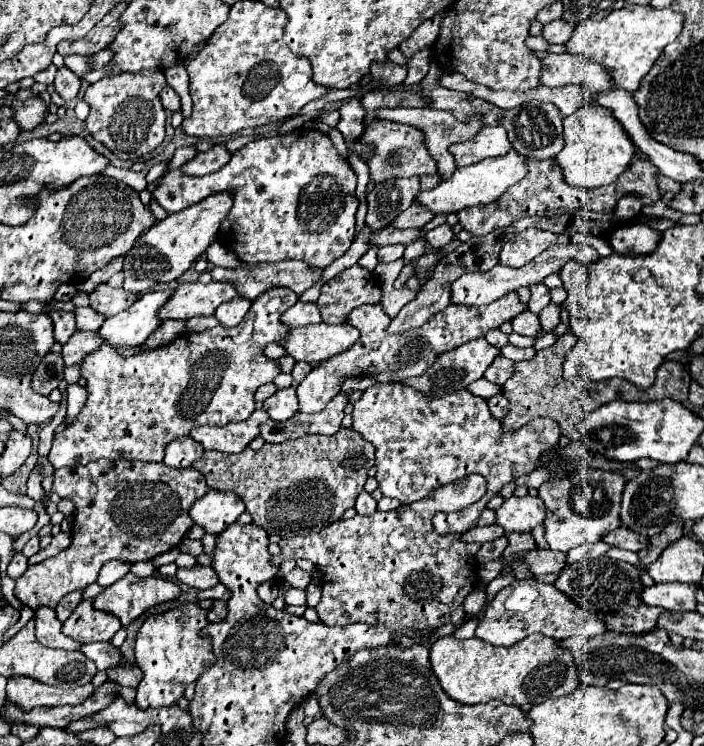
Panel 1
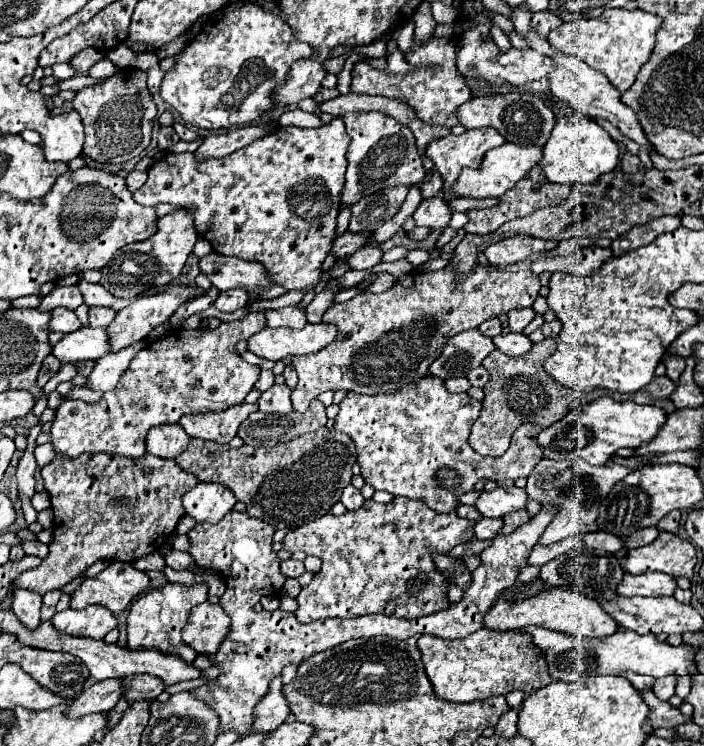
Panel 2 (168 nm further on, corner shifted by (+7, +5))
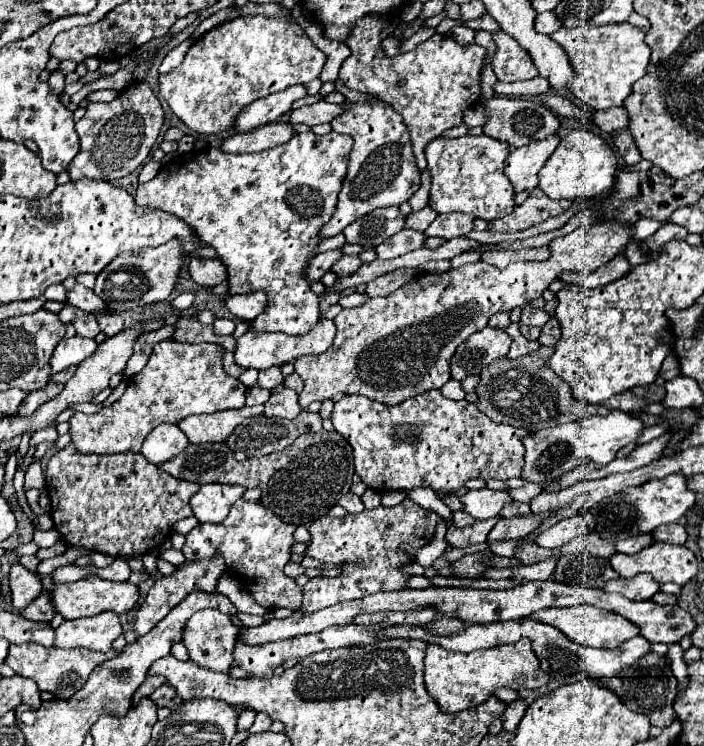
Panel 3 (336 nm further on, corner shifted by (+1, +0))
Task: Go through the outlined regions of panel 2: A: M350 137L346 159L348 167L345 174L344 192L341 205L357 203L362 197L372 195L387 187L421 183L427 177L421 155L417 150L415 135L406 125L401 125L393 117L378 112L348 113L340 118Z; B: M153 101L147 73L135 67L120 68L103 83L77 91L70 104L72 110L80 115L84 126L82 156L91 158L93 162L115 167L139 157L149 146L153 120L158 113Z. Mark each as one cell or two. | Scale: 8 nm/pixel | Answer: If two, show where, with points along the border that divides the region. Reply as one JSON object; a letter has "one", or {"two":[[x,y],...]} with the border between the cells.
{"A":"one","B":"one"}

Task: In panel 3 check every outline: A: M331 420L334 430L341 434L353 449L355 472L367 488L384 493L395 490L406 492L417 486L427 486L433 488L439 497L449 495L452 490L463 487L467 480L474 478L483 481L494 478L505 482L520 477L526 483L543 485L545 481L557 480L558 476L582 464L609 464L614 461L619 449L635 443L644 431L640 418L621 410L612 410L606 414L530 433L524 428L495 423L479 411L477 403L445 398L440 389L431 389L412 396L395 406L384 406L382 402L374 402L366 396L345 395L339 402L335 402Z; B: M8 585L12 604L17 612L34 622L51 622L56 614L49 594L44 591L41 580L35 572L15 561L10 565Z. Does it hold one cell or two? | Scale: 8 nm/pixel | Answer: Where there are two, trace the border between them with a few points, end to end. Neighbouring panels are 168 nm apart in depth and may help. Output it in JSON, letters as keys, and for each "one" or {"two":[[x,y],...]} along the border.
{"A":{"two":[[530,433],[521,440],[523,463],[519,471],[520,476]]},"B":{"two":[[43,591],[30,601],[18,611]]}}

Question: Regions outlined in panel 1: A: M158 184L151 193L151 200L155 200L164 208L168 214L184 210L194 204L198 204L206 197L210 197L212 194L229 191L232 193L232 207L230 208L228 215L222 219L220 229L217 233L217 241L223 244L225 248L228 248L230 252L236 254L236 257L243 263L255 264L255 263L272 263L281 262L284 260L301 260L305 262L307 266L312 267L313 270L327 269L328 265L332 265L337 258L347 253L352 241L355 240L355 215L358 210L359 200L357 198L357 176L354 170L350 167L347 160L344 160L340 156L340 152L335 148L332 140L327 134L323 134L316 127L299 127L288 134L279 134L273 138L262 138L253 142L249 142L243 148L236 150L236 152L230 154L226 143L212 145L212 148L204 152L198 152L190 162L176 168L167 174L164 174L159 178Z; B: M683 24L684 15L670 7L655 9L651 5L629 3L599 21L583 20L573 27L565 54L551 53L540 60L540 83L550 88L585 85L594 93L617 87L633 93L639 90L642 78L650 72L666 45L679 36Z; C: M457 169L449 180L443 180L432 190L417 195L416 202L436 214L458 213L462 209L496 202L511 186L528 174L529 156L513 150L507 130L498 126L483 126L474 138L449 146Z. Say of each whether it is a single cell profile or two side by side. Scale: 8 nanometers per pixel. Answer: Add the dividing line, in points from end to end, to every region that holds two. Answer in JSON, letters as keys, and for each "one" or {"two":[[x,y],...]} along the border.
{"A":{"two":[[233,155],[216,171],[207,174],[191,175],[184,173],[181,168]]},"B":{"two":[[566,53],[581,54],[586,59],[595,61],[607,71],[615,86]]},"C":{"two":[[512,149],[504,155],[485,157],[469,165],[457,167]]}}

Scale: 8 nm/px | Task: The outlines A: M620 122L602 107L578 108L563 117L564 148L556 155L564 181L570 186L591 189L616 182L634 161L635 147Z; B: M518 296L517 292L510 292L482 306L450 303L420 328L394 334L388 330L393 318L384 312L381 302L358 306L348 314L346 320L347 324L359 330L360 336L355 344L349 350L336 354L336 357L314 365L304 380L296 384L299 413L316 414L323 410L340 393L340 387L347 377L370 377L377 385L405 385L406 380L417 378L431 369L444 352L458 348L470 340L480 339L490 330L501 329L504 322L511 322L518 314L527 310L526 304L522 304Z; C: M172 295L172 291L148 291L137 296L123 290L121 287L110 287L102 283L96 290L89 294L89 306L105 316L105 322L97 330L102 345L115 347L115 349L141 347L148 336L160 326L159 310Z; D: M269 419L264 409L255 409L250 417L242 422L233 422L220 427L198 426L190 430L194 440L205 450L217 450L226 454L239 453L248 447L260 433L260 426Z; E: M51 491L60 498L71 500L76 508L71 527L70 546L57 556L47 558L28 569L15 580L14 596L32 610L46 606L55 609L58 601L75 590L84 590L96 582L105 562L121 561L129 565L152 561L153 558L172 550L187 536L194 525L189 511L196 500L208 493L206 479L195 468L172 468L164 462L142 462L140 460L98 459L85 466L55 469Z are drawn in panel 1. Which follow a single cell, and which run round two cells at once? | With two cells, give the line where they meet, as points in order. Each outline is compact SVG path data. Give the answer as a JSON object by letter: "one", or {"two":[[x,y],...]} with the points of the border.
{"A":"one","B":"one","C":{"two":[[138,296],[128,307],[105,318]]},"D":"one","E":"one"}

